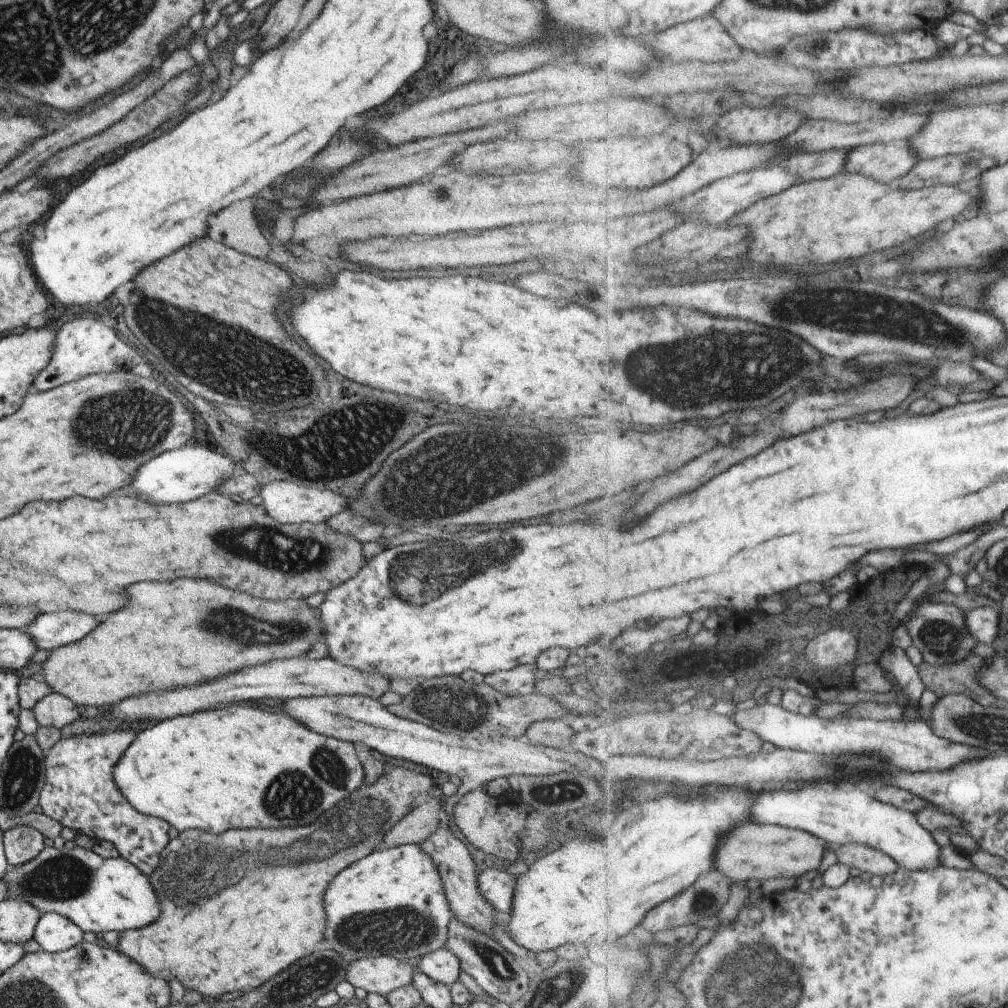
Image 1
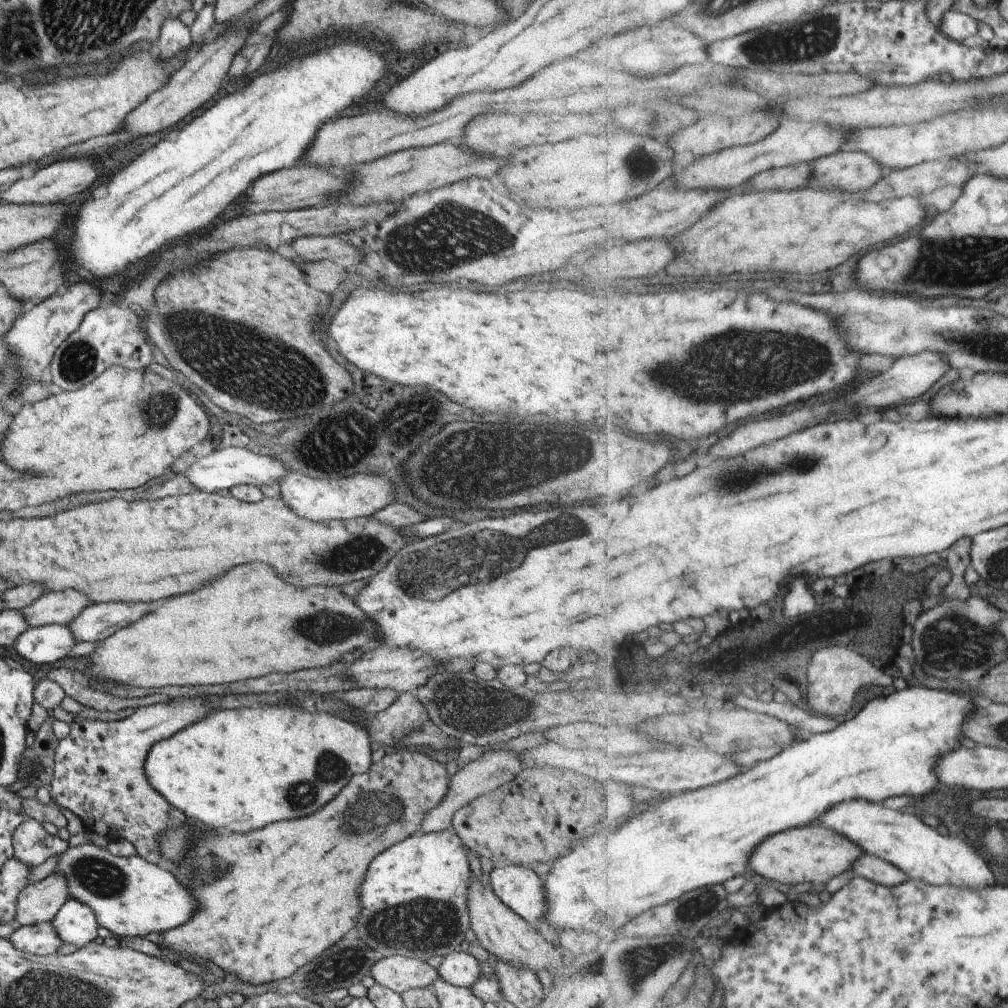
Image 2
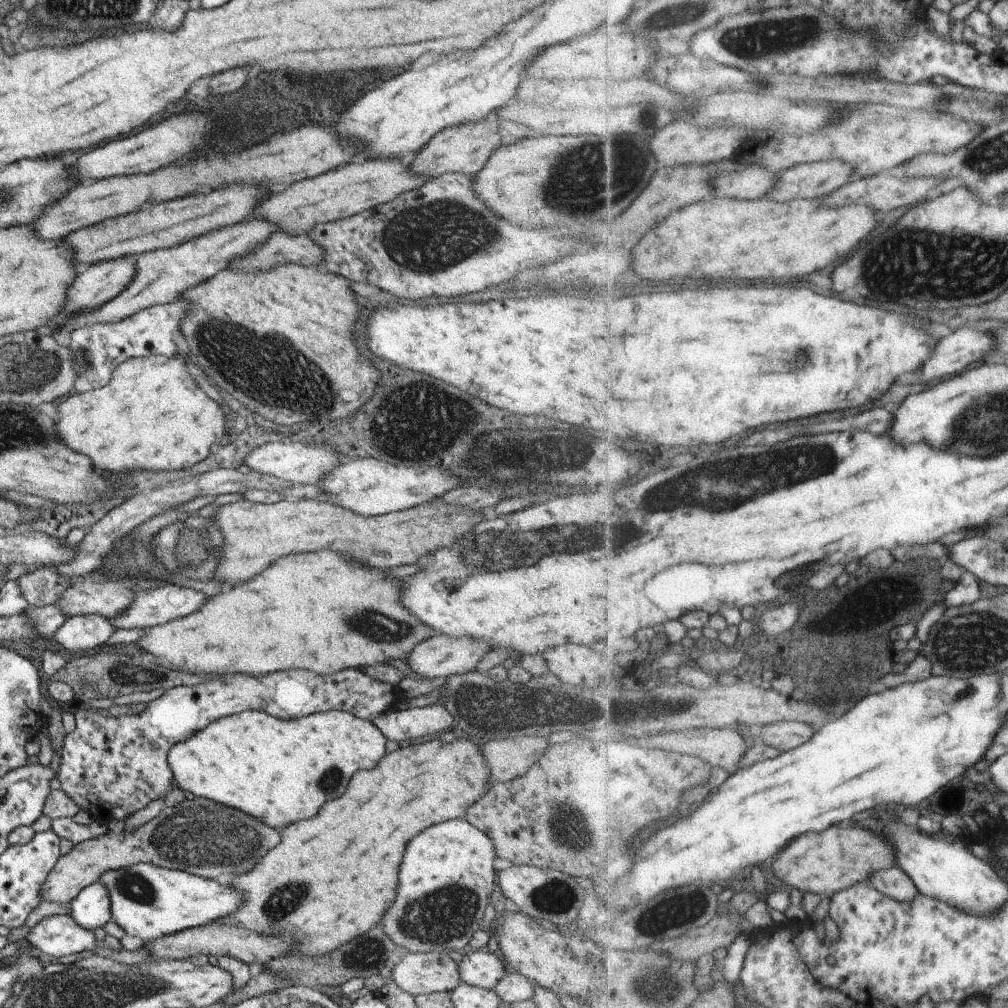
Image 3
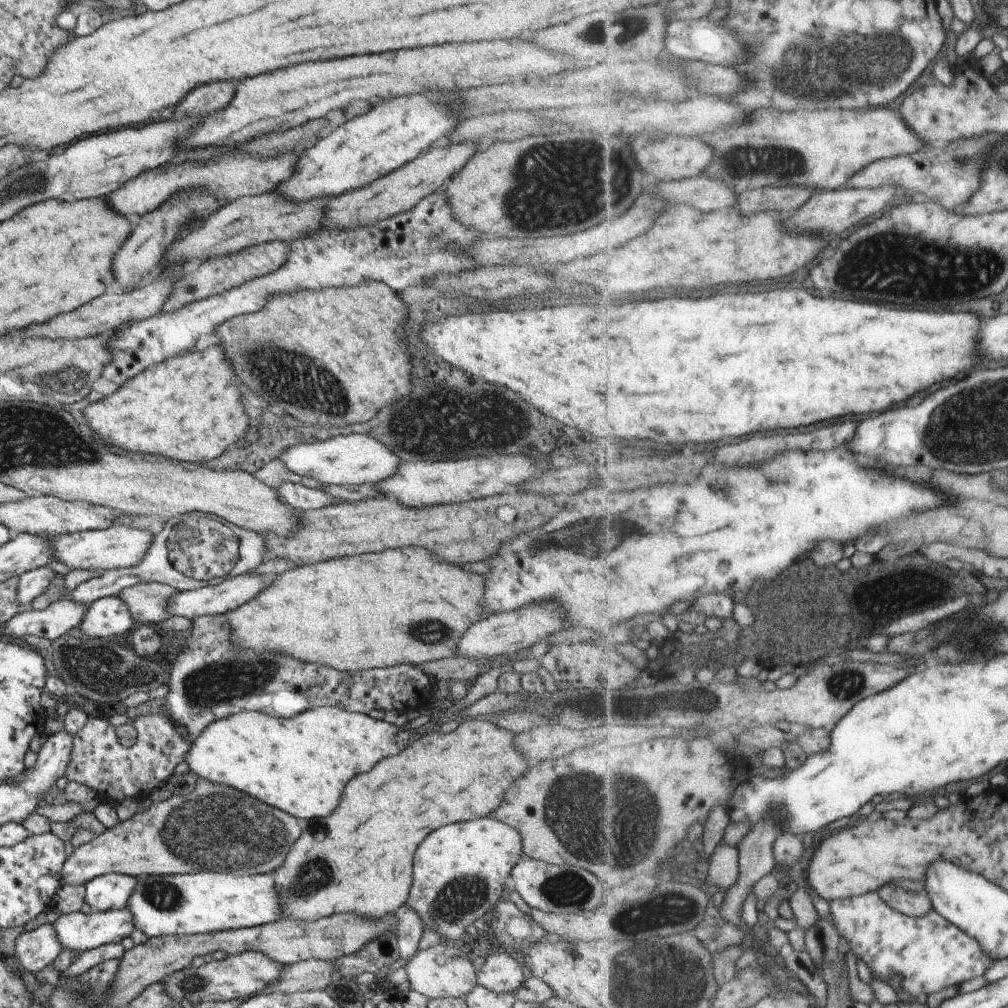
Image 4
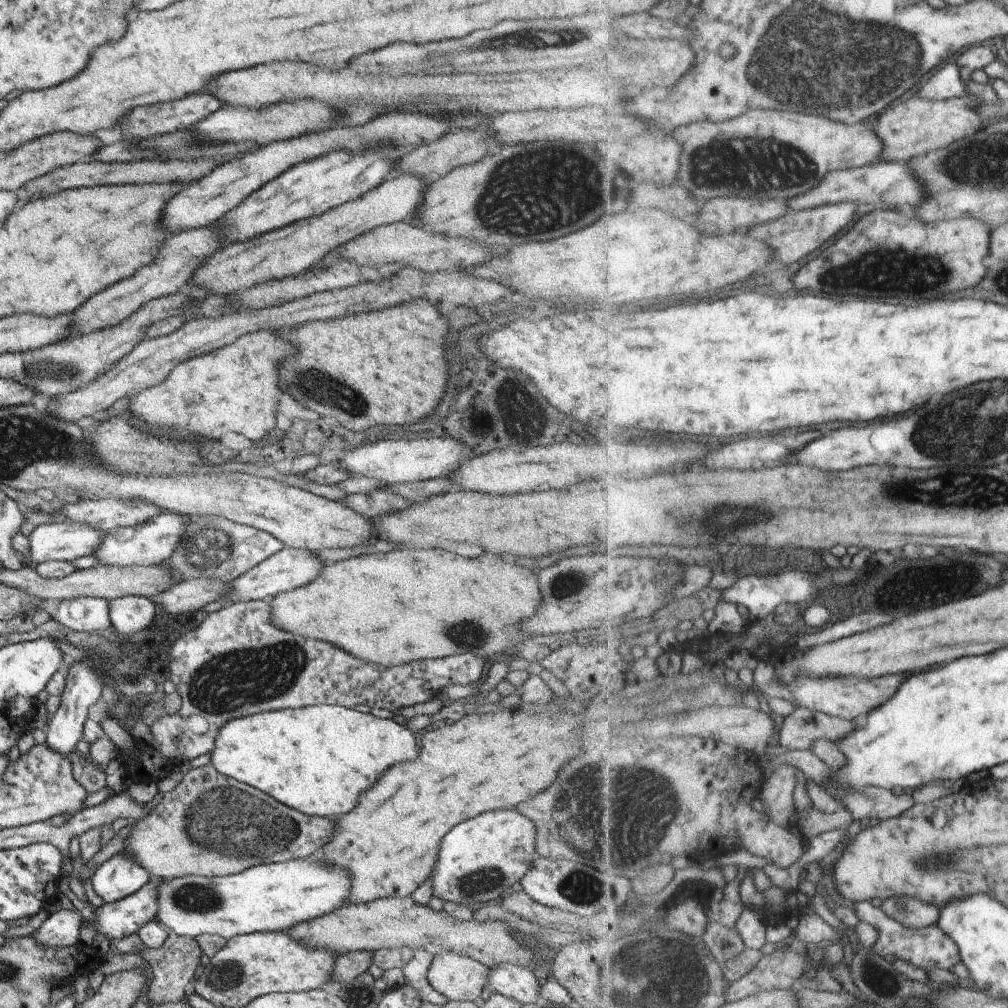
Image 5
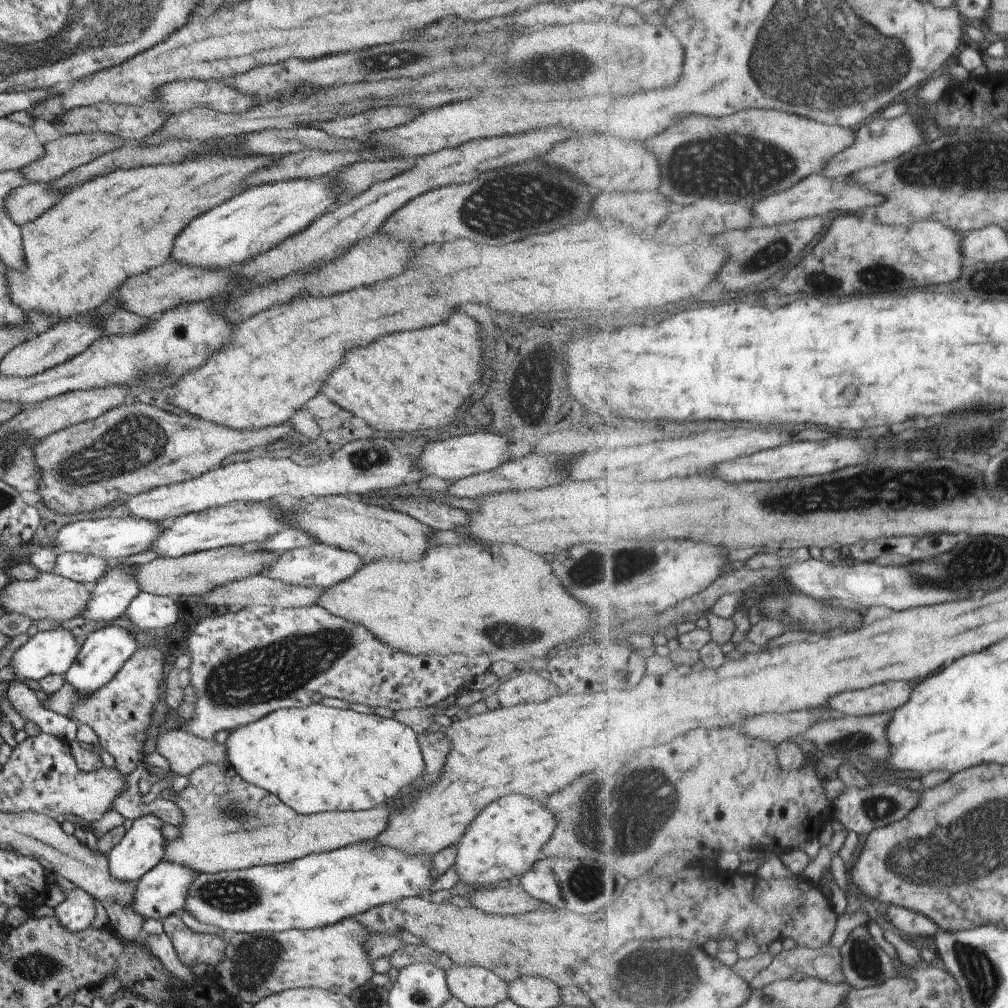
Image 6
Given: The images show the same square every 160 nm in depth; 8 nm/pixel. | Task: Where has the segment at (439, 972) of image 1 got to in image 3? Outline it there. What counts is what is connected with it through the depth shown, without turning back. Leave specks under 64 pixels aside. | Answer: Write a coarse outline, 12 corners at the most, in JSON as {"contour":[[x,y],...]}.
{"contour":[[466,949],[460,982],[490,991],[507,970],[502,959]]}

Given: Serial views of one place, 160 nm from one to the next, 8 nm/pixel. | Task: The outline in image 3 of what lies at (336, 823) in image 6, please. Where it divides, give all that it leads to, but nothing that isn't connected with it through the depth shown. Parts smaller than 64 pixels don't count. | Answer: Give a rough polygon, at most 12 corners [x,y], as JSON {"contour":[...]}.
{"contour":[[194,796],[61,855],[42,902],[137,863],[240,875],[279,832]]}

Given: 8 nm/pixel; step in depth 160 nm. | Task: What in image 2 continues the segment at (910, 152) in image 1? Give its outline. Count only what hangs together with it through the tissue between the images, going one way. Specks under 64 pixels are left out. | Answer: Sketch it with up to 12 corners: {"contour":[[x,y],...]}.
{"contour":[[839,150],[809,164],[812,189],[860,194],[887,172],[872,156]]}

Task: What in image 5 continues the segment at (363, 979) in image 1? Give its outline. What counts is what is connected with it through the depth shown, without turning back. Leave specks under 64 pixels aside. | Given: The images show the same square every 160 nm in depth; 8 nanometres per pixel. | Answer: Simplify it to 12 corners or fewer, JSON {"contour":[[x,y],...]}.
{"contour":[[442,952],[425,974],[448,1001],[477,1001],[489,967]]}

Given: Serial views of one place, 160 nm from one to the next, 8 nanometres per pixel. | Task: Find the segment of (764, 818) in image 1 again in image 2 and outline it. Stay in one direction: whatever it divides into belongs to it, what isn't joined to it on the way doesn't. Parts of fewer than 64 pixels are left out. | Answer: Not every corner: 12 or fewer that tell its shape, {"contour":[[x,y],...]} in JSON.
{"contour":[[882,803],[838,804],[817,823],[911,879],[996,886],[968,840]]}

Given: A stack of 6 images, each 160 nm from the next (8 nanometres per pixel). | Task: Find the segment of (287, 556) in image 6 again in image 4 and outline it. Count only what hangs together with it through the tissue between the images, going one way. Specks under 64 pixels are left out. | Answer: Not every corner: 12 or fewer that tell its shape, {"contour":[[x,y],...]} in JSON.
{"contour":[[241,573],[216,585],[179,591],[168,616],[232,611],[277,575]]}

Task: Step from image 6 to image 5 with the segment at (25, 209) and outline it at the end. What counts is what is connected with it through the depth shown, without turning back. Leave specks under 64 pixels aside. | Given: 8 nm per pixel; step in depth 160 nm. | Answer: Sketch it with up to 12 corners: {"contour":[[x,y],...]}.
{"contour":[[209,160],[62,166],[17,190],[30,203],[67,189],[205,176]]}

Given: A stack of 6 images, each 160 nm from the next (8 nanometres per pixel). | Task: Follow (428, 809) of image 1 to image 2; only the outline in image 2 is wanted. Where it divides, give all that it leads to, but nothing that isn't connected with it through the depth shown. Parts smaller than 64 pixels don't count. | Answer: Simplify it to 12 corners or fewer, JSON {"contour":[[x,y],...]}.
{"contour":[[508,748],[452,769],[416,834],[451,830],[454,812],[522,775]]}

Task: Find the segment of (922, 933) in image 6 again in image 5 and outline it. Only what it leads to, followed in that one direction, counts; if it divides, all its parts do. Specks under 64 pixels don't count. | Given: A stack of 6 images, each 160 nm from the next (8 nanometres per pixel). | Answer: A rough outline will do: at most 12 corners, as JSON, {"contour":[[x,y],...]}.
{"contour":[[911,896],[880,903],[903,926],[938,925],[940,909]]}

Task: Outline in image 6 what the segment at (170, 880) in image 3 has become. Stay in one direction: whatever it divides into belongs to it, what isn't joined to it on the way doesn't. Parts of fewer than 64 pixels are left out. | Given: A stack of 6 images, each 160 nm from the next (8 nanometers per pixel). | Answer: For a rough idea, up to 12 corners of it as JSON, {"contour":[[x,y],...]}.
{"contour":[[361,842],[199,873],[227,935],[317,929],[424,896],[431,856]]}

